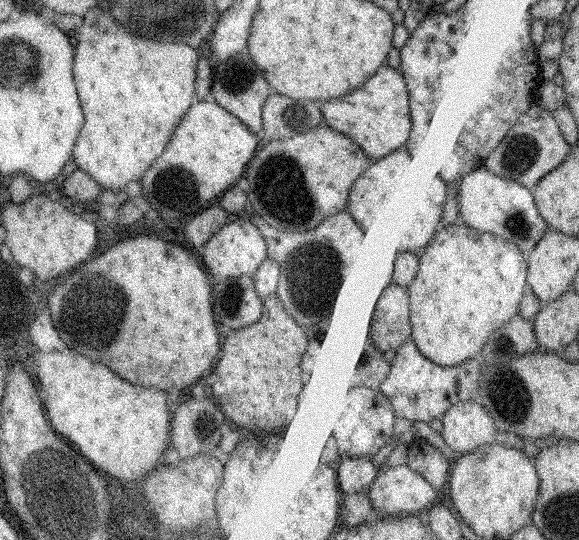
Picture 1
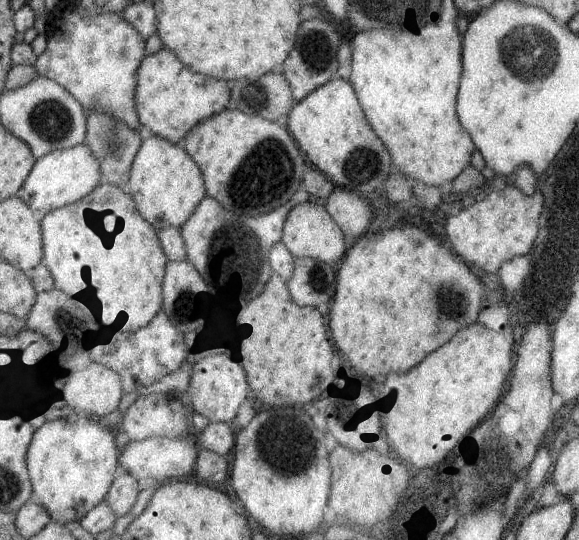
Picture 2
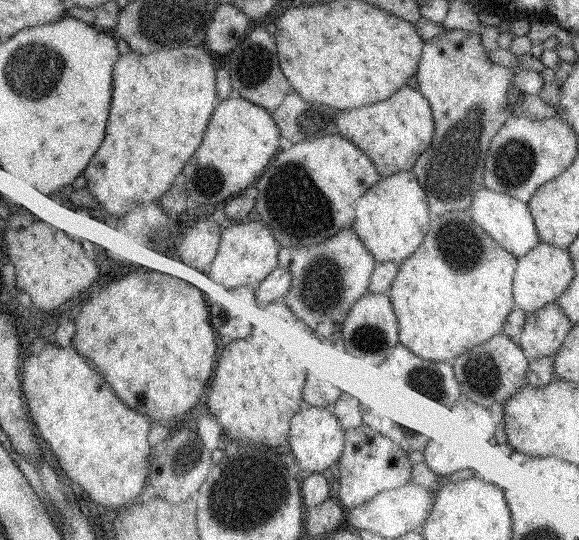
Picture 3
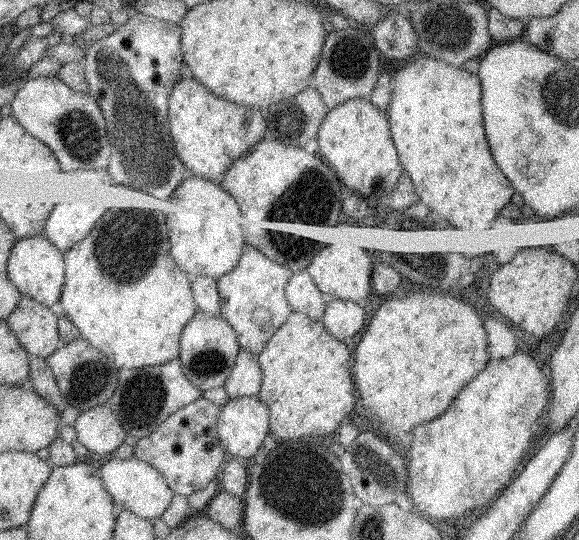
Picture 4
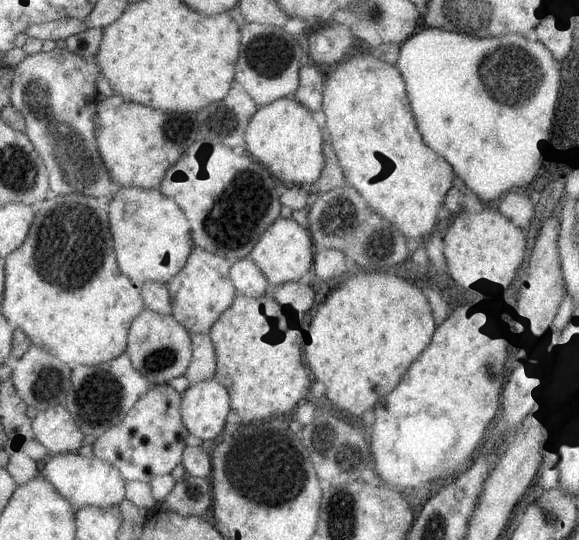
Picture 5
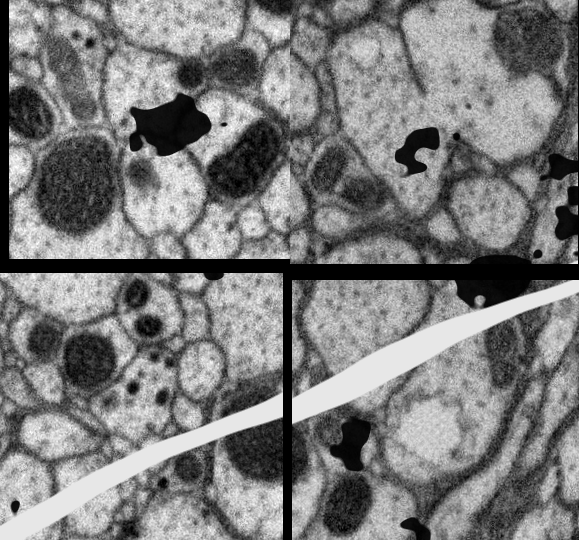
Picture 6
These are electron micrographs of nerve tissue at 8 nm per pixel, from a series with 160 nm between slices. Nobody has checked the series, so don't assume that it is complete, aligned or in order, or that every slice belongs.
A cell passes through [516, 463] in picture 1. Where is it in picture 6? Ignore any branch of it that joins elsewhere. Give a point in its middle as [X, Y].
[20, 496]

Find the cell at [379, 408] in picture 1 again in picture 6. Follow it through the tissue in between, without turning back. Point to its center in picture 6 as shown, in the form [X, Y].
[203, 367]

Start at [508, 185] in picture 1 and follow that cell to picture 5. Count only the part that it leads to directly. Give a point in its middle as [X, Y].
[10, 227]

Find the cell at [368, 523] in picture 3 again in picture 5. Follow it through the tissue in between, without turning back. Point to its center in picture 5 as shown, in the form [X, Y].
[88, 482]

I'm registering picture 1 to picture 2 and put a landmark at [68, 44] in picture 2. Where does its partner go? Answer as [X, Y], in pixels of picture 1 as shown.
[510, 83]

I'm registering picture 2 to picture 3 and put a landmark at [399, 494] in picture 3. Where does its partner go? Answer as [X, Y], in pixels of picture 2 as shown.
[136, 441]

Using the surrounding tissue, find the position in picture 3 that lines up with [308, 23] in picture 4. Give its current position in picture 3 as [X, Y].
[298, 32]

